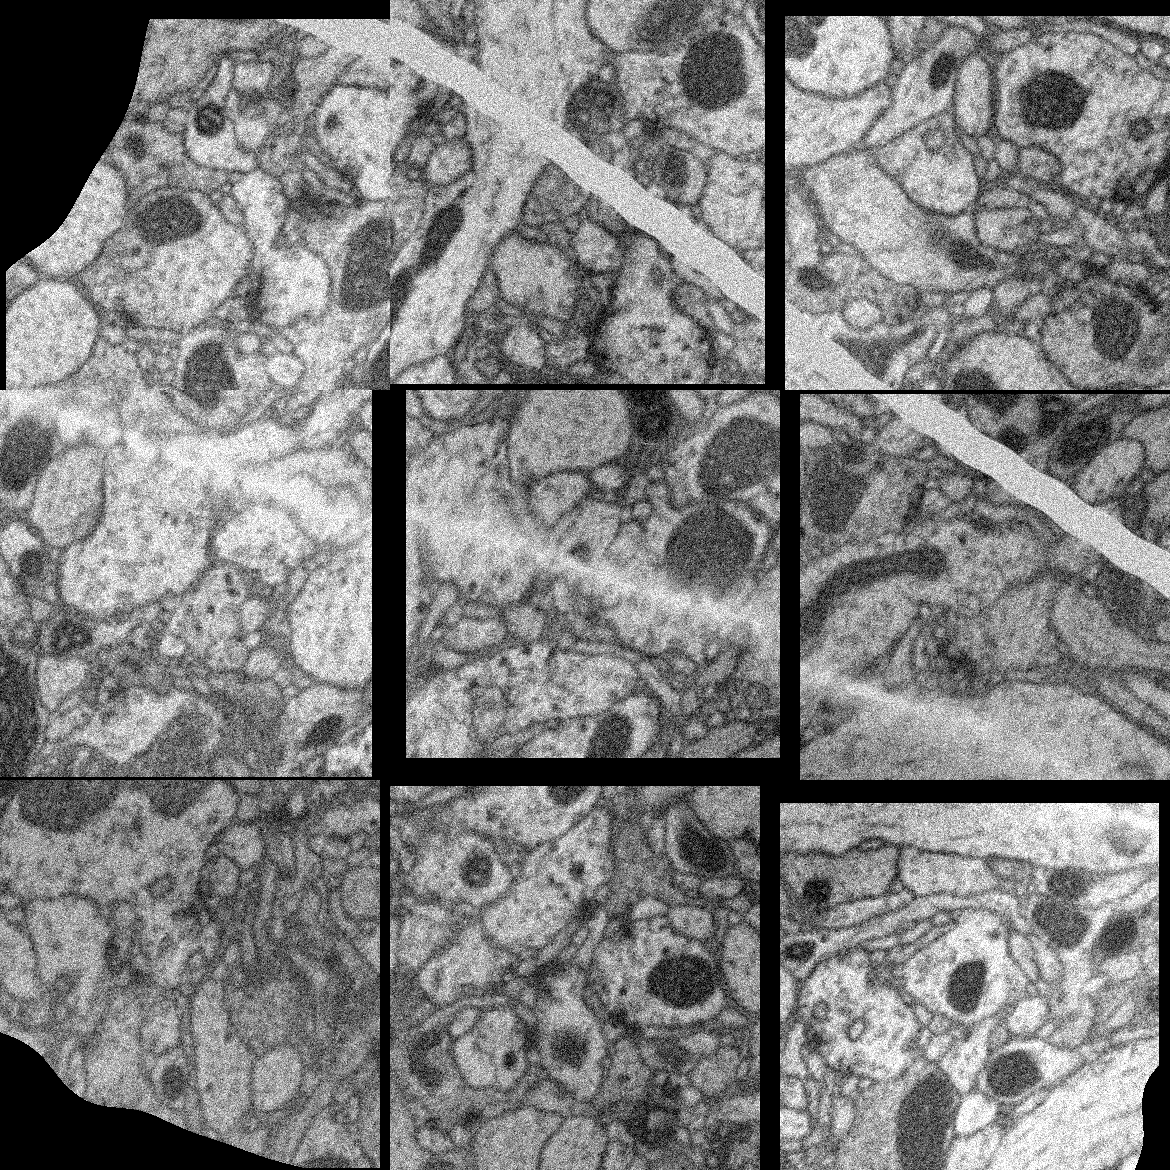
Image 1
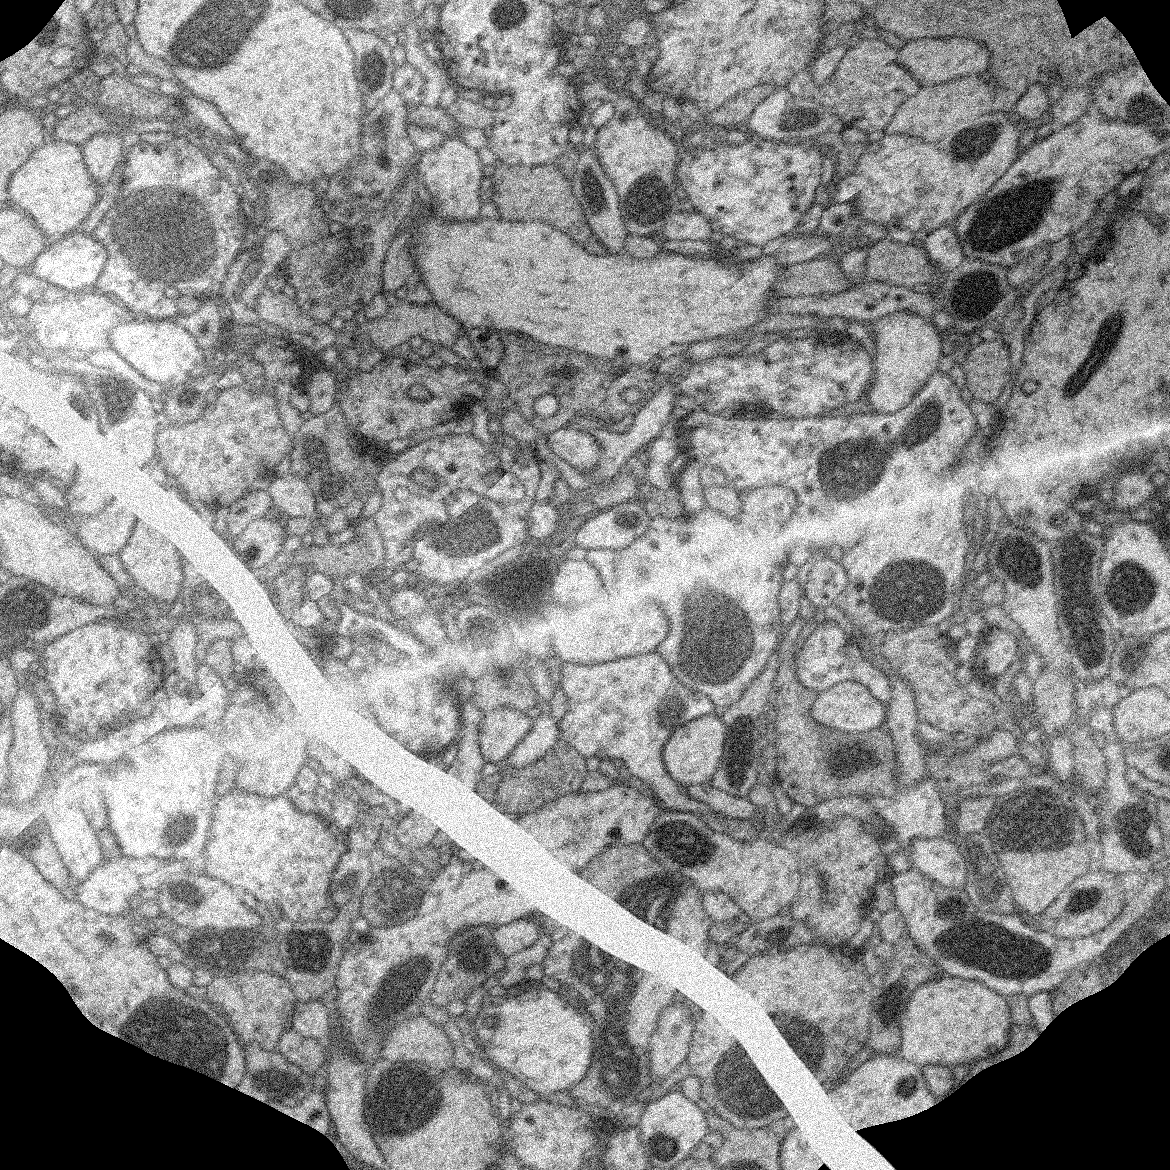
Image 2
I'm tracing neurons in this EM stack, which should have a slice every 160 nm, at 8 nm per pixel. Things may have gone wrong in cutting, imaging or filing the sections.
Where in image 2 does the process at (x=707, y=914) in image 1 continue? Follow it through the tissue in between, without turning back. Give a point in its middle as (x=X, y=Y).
(x=685, y=225)

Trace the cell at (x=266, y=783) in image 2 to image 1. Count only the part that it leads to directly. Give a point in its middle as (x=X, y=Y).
(x=731, y=206)

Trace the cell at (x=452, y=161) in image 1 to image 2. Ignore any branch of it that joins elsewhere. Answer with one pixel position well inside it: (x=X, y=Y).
(x=509, y=940)

